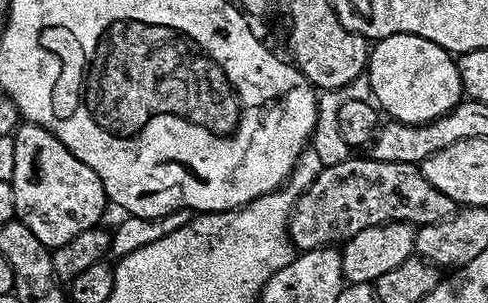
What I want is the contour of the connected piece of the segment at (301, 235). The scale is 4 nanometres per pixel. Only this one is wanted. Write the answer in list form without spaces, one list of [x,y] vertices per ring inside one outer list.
[[[366,158],[366,160],[341,160],[338,164],[326,163],[321,173],[307,186],[305,193],[295,202],[293,213],[289,216],[289,241],[294,249],[309,252],[312,248],[337,246],[351,239],[359,230],[367,230],[380,224],[437,224],[446,220],[457,211],[458,205],[443,190],[435,190],[431,182],[427,182],[416,164],[403,162],[383,162]]]

